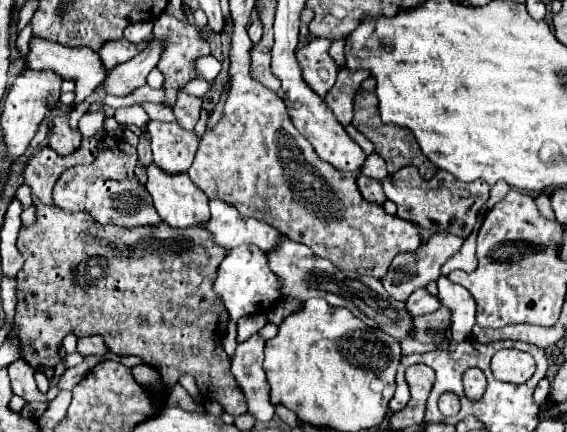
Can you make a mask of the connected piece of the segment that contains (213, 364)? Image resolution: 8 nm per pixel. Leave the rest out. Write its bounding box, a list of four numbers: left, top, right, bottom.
[16,139,242,413]

